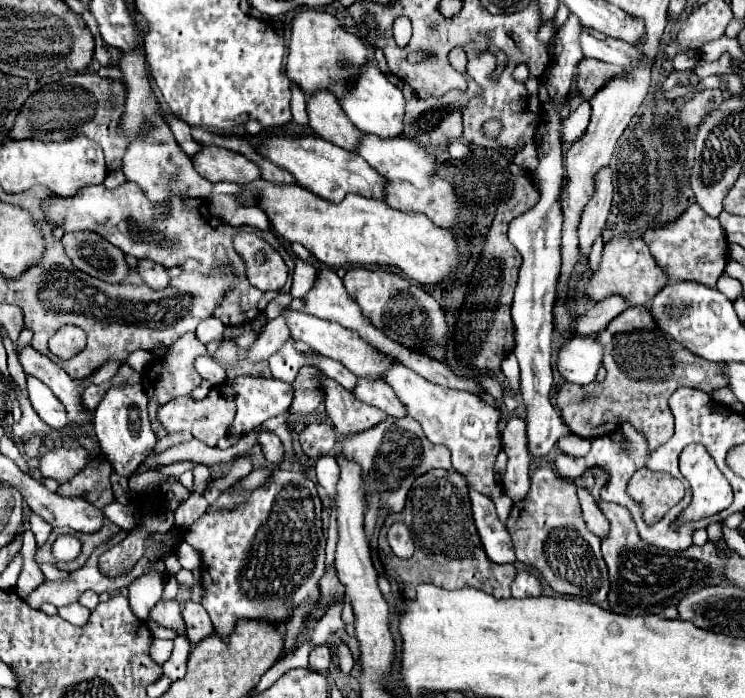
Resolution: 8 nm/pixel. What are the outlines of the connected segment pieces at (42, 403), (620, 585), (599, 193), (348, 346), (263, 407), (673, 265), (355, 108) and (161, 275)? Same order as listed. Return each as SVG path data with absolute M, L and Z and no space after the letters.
M27 375L27 393L29 393L31 407L41 417L43 423L47 423L55 431L71 435L73 421L67 419L67 411L63 403L53 395L53 391L43 381Z
M601 499L597 507L609 521L609 533L601 539L601 553L611 577L611 593L607 595L609 611L619 615L661 615L665 607L677 605L687 593L695 593L707 585L727 585L723 579L725 557L715 551L713 543L705 543L703 547L691 545L685 551L655 549L639 537L627 509Z
M605 167L597 175L597 185L591 201L587 203L581 223L579 223L579 251L589 257L591 247L597 237L601 237L605 219L611 209L611 197L613 197L613 185L611 185L611 169Z
M285 309L283 315L287 317L287 323L291 327L293 339L301 339L307 345L311 345L319 355L343 363L357 377L367 377L371 381L377 381L377 379L383 379L387 367L391 367L393 363L399 363L395 357L375 349L369 341L363 341L363 337L359 337L359 333L351 333L351 329L343 329L337 323L331 323L331 321L325 321L325 319L317 319L317 317L311 317L307 313L301 313L301 311L287 311Z
M237 377L231 381L231 389L237 403L237 415L229 431L233 437L241 437L269 417L285 413L293 401L293 387L273 377Z
M693 203L687 211L671 225L647 229L643 235L653 257L671 277L671 281L699 281L707 287L715 287L727 265L727 237L719 225L719 219L705 215L705 211Z
M369 63L359 79L355 81L355 87L351 93L345 93L339 101L341 109L347 113L351 123L363 131L377 137L399 137L403 133L403 115L405 115L405 99L399 87L395 87L373 63Z
M141 259L137 261L139 265L139 275L141 279L151 287L151 289L163 289L169 285L169 275L167 269L159 263L153 263L149 259Z

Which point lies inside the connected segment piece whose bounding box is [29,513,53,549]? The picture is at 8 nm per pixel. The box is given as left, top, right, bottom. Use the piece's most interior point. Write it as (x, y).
(38, 526)

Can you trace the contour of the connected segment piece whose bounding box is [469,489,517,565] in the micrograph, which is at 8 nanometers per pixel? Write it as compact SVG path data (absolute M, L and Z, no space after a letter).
M469 489L469 497L471 497L473 521L475 521L481 545L487 551L487 557L497 565L507 565L507 563L515 565L517 557L515 557L513 541L505 525L499 521L493 501L487 495L477 493L475 489Z

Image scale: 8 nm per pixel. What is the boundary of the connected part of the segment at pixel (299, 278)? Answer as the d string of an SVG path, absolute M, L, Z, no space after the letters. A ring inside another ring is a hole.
M293 255L295 259L295 273L293 273L293 285L291 285L291 295L293 297L303 297L311 287L313 287L313 281L315 281L315 267L301 261L297 255Z

